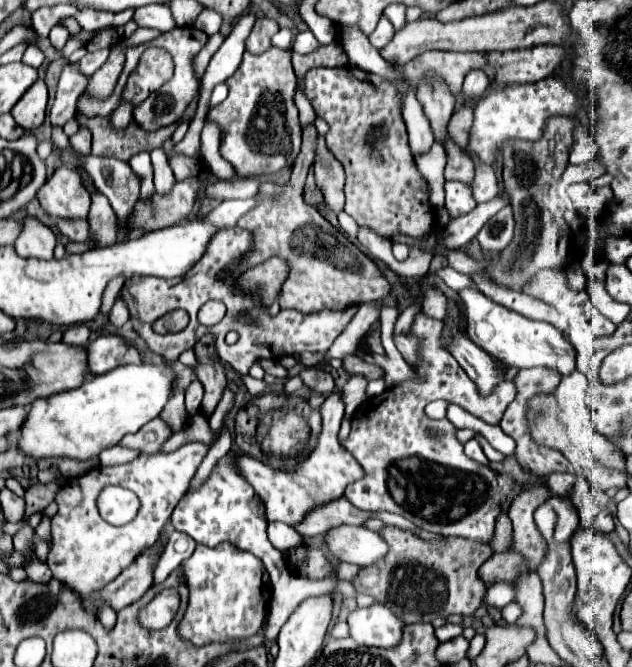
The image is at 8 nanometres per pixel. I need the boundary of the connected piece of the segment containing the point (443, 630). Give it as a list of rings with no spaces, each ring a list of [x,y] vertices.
[[[444,624],[444,626],[440,626],[440,628],[436,628],[436,638],[440,640],[440,642],[444,642],[444,640],[450,640],[450,638],[456,638],[456,636],[460,636],[464,632],[464,626],[462,624]]]

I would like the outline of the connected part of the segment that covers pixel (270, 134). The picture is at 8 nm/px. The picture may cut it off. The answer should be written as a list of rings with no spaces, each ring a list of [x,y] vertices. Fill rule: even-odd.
[[[274,46],[268,48],[264,54],[244,52],[242,64],[226,80],[226,84],[230,88],[228,98],[208,112],[208,120],[216,122],[222,130],[222,144],[220,144],[222,158],[228,160],[234,166],[236,174],[242,178],[274,174],[274,172],[280,172],[284,168],[290,168],[294,164],[298,152],[300,152],[300,140],[302,140],[298,108],[294,104],[296,76],[292,70],[290,52],[284,52],[284,50],[274,48]]]

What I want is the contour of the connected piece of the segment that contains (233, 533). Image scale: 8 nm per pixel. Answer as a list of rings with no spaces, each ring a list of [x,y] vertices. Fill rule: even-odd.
[[[232,448],[224,458],[220,458],[220,462],[216,462],[212,474],[206,478],[206,482],[200,488],[184,494],[184,498],[178,502],[172,514],[172,526],[174,530],[180,530],[192,536],[198,544],[218,546],[220,542],[228,542],[244,552],[252,552],[254,556],[262,560],[272,582],[272,602],[270,602],[266,640],[274,640],[280,628],[284,626],[284,622],[288,622],[288,618],[296,610],[296,606],[300,606],[300,602],[304,602],[310,596],[324,596],[330,590],[336,592],[338,586],[336,586],[336,580],[292,578],[280,550],[276,550],[272,542],[268,540],[268,532],[266,532],[268,520],[264,514],[264,504],[260,502],[260,496],[256,494],[256,490],[252,490],[248,480],[240,474],[238,464],[236,464],[238,456],[240,456],[238,450]]]

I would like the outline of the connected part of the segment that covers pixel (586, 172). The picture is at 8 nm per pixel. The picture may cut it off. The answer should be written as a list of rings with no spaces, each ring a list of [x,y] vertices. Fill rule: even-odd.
[[[590,162],[590,164],[580,164],[580,166],[568,166],[564,176],[562,176],[562,184],[572,184],[572,182],[588,182],[594,180],[598,176],[606,174],[606,166],[600,162]]]

